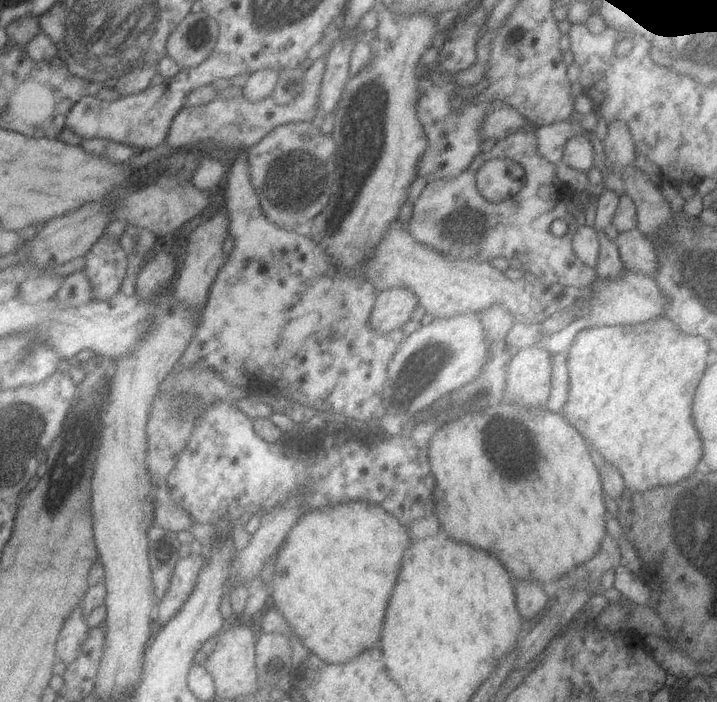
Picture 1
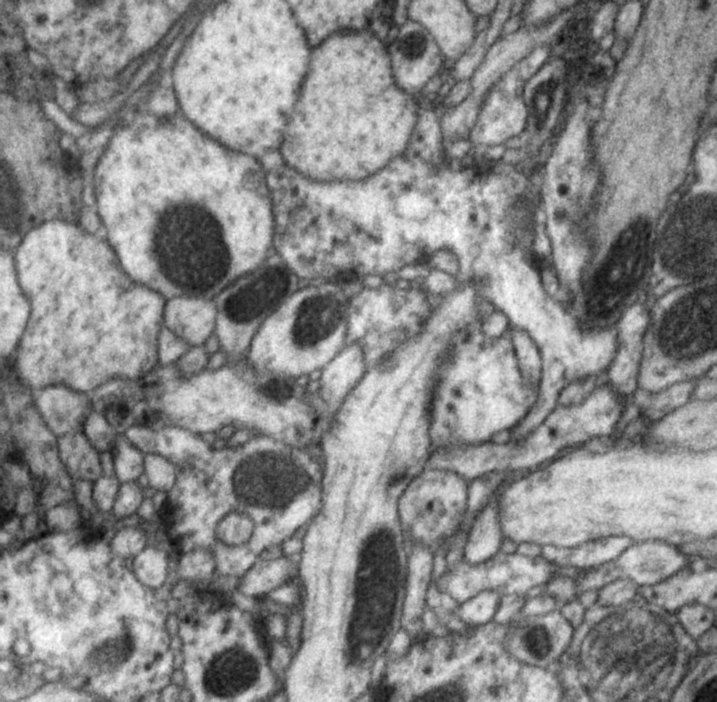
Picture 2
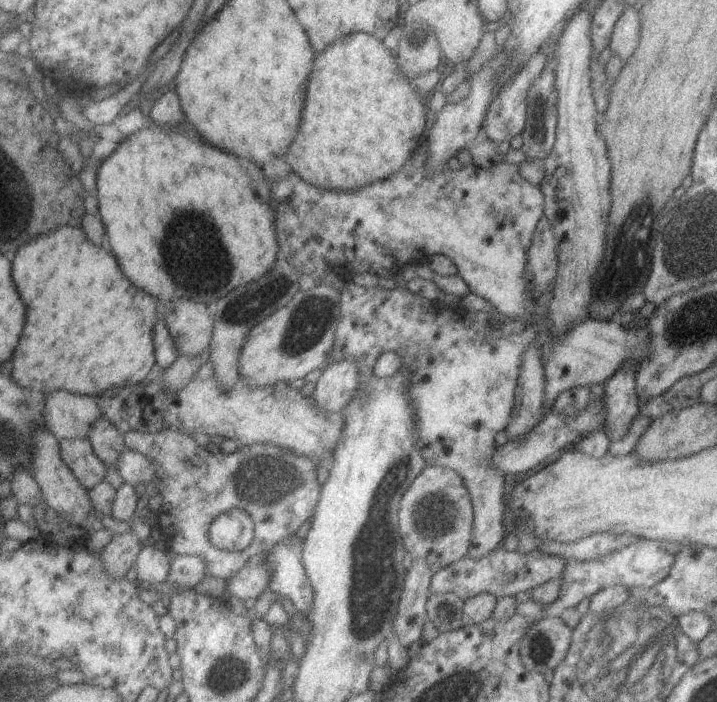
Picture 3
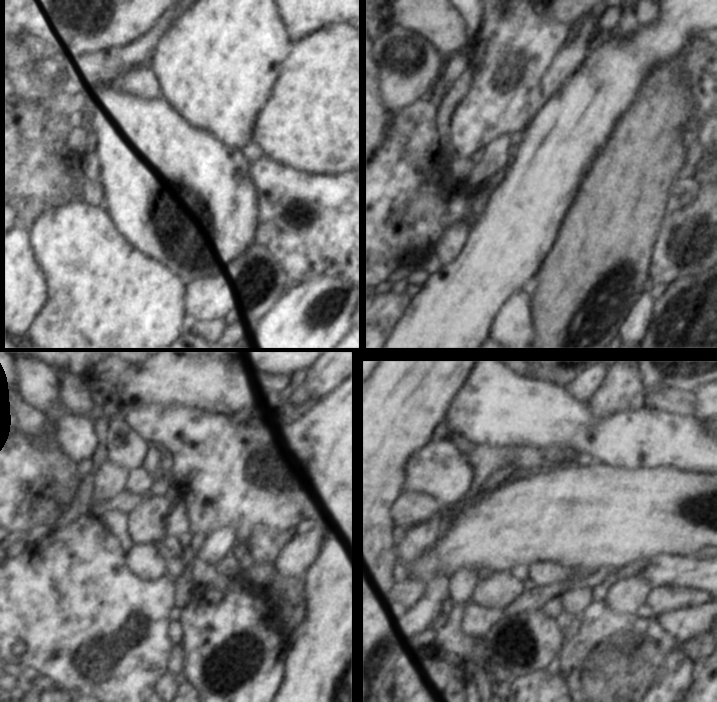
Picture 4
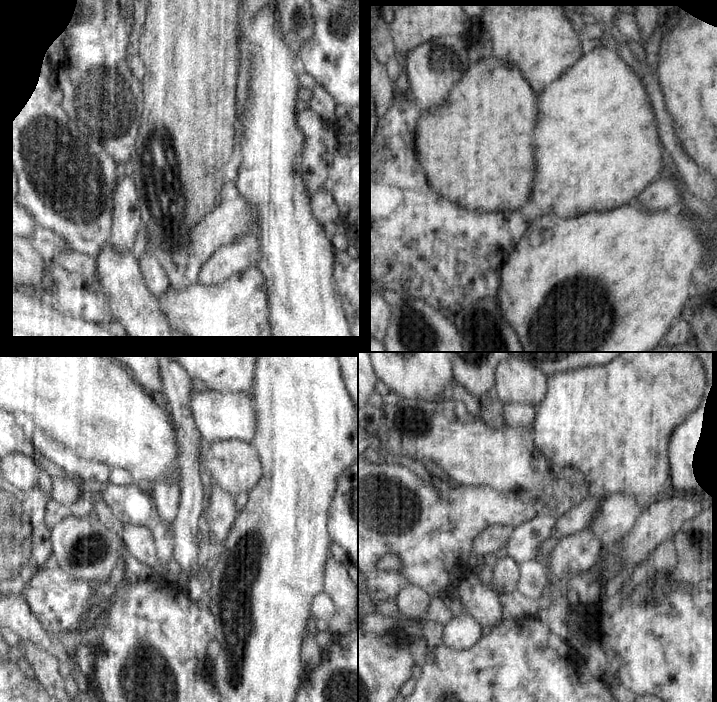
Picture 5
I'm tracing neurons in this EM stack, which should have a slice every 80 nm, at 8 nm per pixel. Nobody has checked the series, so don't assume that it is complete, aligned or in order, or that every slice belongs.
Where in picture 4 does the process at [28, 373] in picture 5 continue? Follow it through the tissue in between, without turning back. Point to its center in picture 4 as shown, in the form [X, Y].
[595, 515]

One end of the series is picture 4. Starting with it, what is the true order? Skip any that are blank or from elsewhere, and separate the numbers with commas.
4, 5, 2, 3, 1

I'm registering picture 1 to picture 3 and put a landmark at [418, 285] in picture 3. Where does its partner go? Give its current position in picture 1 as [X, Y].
[295, 413]

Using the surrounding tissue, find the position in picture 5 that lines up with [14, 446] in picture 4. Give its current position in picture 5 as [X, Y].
[630, 577]

